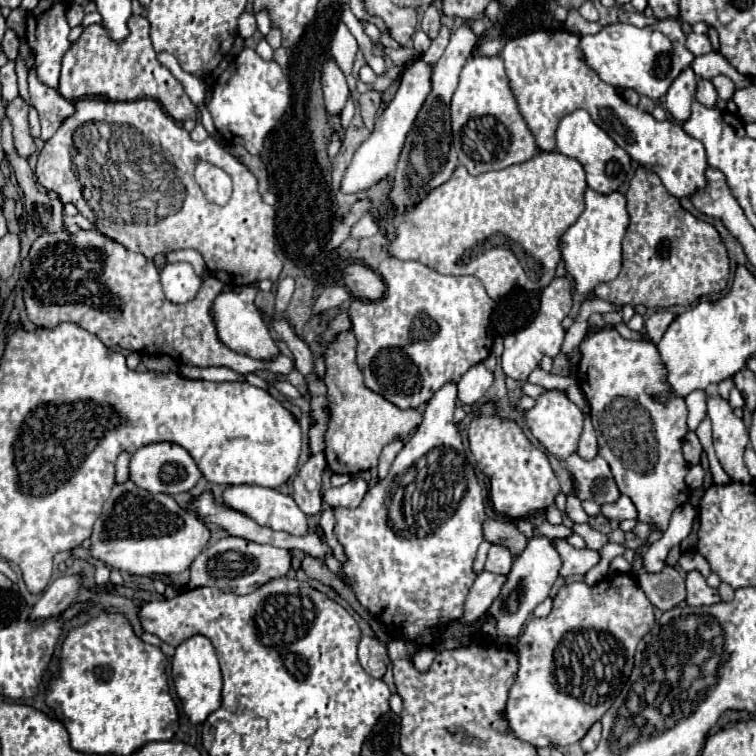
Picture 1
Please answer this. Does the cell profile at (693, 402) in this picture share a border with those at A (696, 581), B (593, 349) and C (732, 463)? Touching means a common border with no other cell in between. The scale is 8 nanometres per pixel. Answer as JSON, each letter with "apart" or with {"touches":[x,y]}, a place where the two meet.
{"A":"apart","B":{"touches":[687,414]},"C":{"touches":[706,404]}}

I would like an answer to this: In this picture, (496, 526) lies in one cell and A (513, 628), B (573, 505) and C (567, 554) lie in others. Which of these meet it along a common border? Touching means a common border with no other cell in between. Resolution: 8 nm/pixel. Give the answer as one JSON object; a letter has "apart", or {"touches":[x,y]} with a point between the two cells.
{"A":{"touches":[524,549]},"B":"apart","C":"apart"}

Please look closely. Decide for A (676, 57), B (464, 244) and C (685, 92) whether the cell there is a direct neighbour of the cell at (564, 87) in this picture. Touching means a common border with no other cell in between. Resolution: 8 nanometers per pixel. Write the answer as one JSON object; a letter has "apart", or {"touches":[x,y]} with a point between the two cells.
{"A":{"touches":[592,68]},"B":{"touches":[547,151]},"C":{"touches":[674,119]}}

